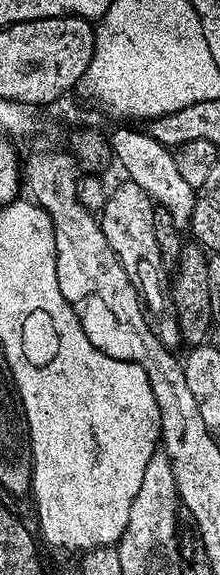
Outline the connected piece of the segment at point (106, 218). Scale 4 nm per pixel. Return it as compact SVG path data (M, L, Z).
M121 180L117 187L109 190L109 199L99 211L103 236L107 236L107 244L115 248L115 256L119 256L123 272L127 272L131 284L135 284L150 315L161 314L171 306L171 282L167 277L167 267L159 256L159 243L155 240L154 209L155 203L146 190L134 182Z

